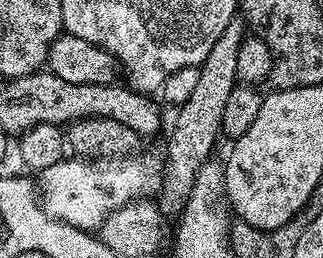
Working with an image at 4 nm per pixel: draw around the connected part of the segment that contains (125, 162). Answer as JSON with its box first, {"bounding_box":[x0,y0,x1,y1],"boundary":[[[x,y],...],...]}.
{"bounding_box":[40,157,156,232],"boundary":[[[64,157],[56,165],[48,165],[48,169],[41,171],[40,202],[54,218],[79,231],[93,232],[116,209],[143,198],[153,183],[155,186],[156,167],[154,171],[152,164],[138,158],[87,161],[77,157]]]}

